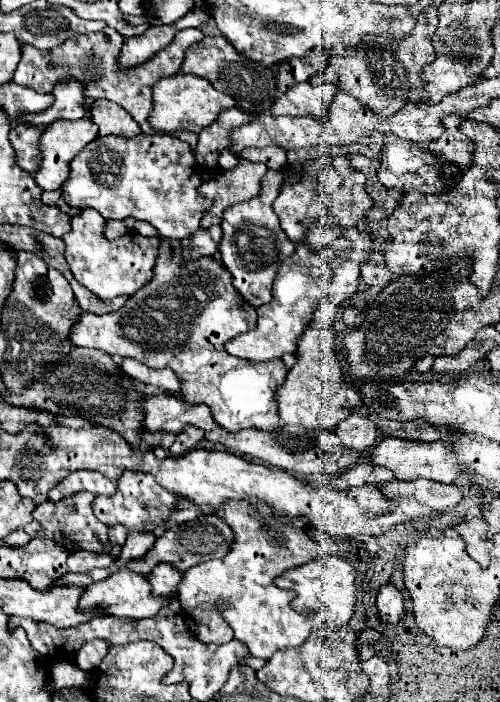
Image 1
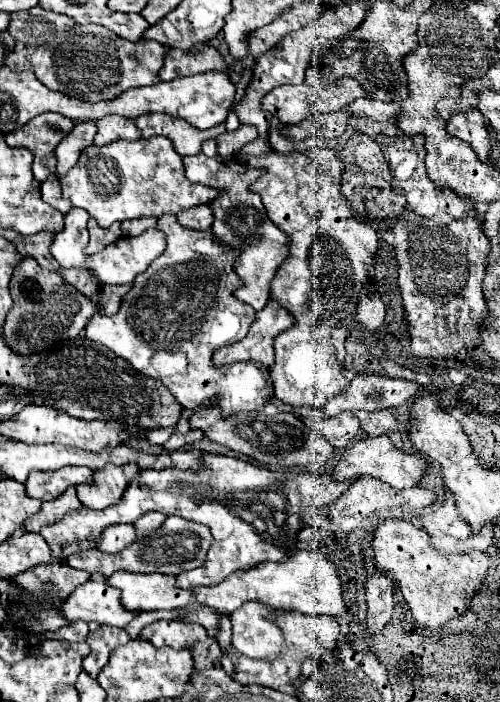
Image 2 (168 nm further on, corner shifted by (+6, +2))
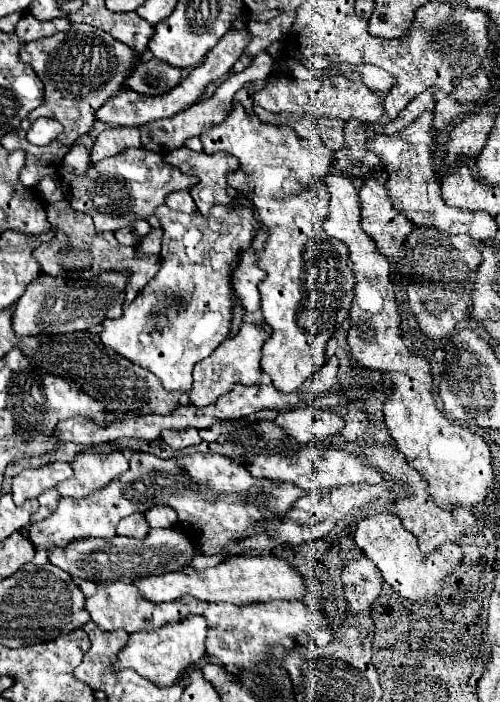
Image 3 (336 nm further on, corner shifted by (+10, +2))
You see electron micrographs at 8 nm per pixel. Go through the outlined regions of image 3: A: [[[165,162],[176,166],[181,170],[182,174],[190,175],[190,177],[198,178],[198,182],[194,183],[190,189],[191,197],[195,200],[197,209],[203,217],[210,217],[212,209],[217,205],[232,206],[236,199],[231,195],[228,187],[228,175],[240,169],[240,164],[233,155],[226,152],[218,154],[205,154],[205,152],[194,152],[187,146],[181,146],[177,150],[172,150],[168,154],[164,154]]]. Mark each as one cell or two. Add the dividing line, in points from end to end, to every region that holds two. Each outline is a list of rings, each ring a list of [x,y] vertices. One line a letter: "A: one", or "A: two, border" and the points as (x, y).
A: one

